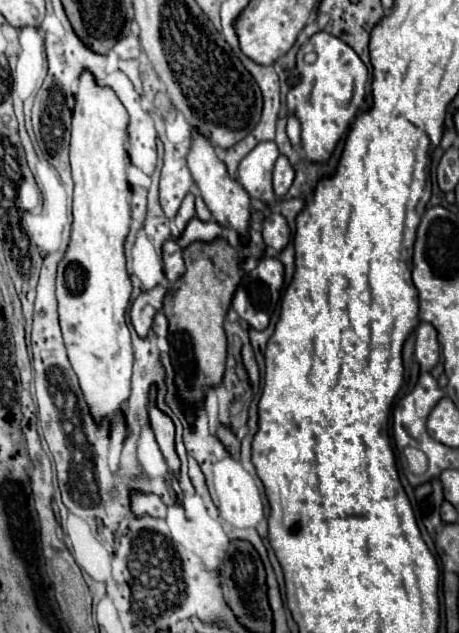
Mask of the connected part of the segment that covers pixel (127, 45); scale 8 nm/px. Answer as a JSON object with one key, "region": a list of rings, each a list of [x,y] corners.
{"region":[[[129,35],[121,41],[117,41],[117,45],[113,47],[113,51],[121,57],[121,59],[135,59],[141,53],[141,45],[139,45],[139,37],[137,35]]]}

